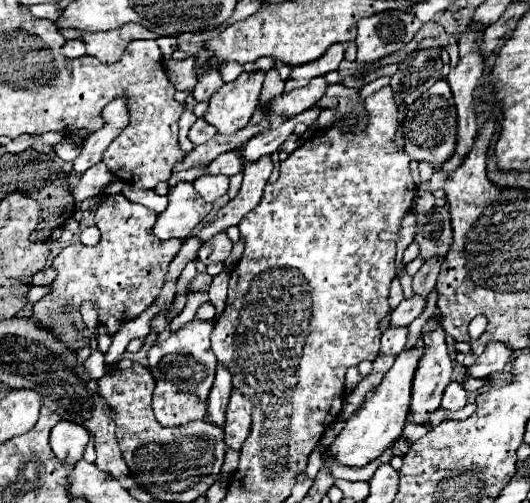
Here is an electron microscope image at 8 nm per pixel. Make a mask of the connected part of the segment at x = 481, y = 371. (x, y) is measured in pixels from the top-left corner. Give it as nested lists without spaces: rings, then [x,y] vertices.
[[[489,342],[483,356],[477,358],[477,362],[469,368],[469,374],[473,378],[487,378],[495,372],[503,372],[503,368],[513,360],[513,350],[507,348],[507,344]]]

